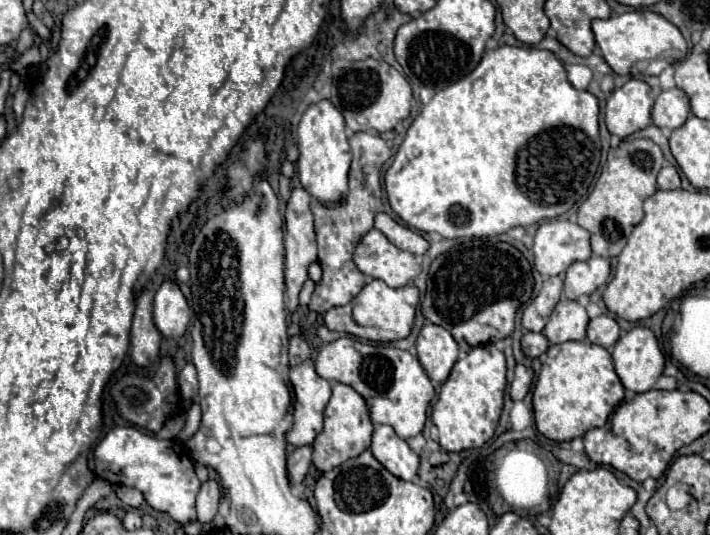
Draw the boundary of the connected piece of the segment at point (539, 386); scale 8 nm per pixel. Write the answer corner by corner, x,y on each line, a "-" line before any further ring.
585,341
551,345
543,355
541,371
534,384
532,403
537,429
553,441
571,441
585,431
603,427
623,399
623,385
613,369
607,349

